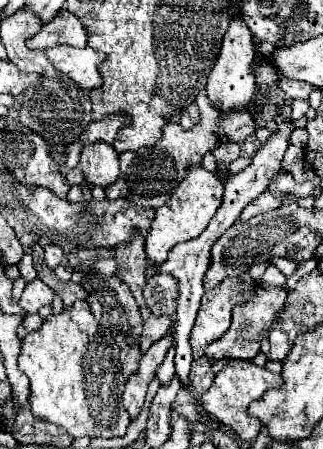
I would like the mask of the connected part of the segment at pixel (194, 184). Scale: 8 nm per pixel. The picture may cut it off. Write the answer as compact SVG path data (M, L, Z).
M188 167L186 177L176 187L172 197L164 203L164 207L156 209L156 217L150 229L150 235L146 237L146 255L154 263L164 263L166 253L182 241L196 239L210 223L210 219L216 215L220 203L222 203L222 191L224 183L218 179L214 171L206 171L204 167Z

